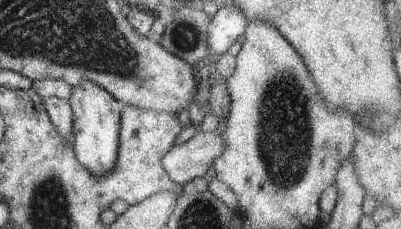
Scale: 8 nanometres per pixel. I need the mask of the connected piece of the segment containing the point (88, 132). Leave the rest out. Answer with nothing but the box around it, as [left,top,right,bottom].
[69,79,123,177]

